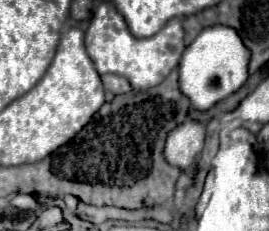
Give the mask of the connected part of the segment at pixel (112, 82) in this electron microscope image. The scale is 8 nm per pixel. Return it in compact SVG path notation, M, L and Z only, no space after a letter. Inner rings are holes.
M105 74L101 76L101 82L105 86L105 90L113 92L113 94L125 94L125 92L131 92L131 86L129 82L123 78L123 76L117 76L117 74Z

